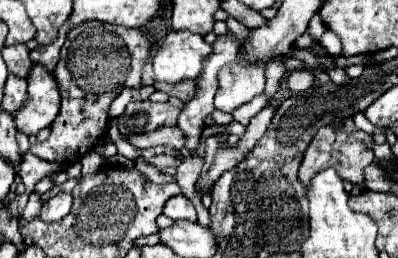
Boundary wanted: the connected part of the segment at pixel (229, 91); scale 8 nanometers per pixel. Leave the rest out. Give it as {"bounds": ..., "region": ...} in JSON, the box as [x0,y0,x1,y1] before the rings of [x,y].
{"bounds":[214,65,264,113],"region":[[[228,65],[218,73],[218,81],[220,87],[214,105],[224,113],[232,113],[264,91],[264,65]]]}

